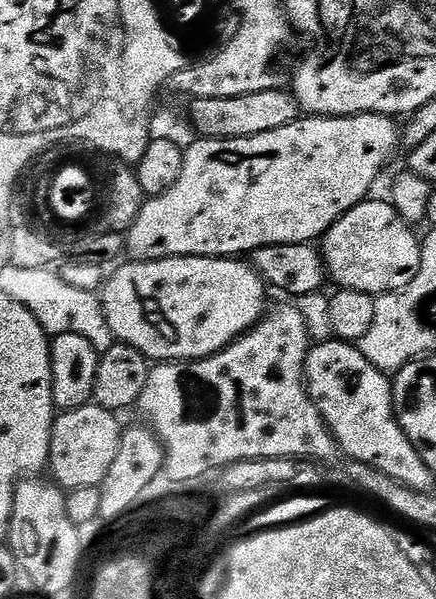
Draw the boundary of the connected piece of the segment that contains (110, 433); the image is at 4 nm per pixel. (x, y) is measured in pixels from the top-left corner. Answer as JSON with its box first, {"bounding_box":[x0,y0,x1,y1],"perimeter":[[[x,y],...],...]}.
{"bounding_box":[50,404,123,491],"perimeter":[[[88,404],[76,410],[62,411],[56,417],[51,429],[50,473],[54,481],[64,491],[77,488],[100,487],[103,485],[113,459],[117,457],[119,442],[123,439],[123,430],[112,411],[94,404]]]}

